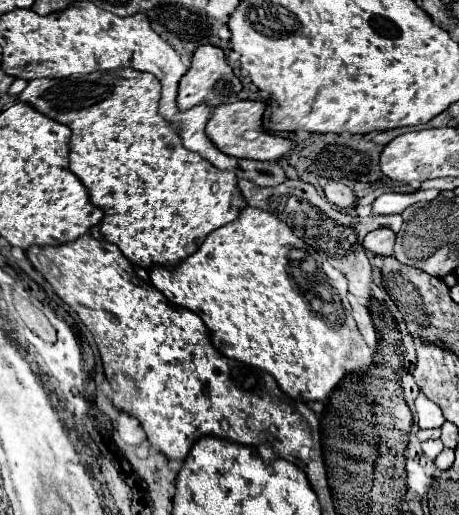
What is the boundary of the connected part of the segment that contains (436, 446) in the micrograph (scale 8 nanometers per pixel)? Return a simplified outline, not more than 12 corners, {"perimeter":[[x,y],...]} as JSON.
{"perimeter":[[441,440],[421,444],[427,458],[435,458],[443,450]]}

